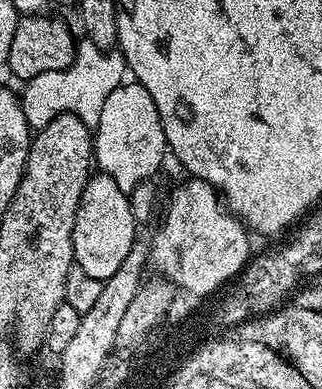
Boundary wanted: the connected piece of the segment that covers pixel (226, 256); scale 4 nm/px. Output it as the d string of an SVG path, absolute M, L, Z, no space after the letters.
M185 178L185 181L178 186L173 192L173 197L169 200L169 209L165 212L165 221L161 224L161 229L157 232L157 237L152 237L151 240L151 264L152 267L157 267L162 277L164 279L171 281L178 289L181 288L185 292L190 292L193 296L209 296L212 294L216 288L224 289L226 285L230 283L236 277L237 273L249 263L251 259L251 251L249 252L249 239L251 239L250 233L247 231L244 224L225 207L218 191L216 188L211 187L211 185L205 180L195 180L192 178Z

